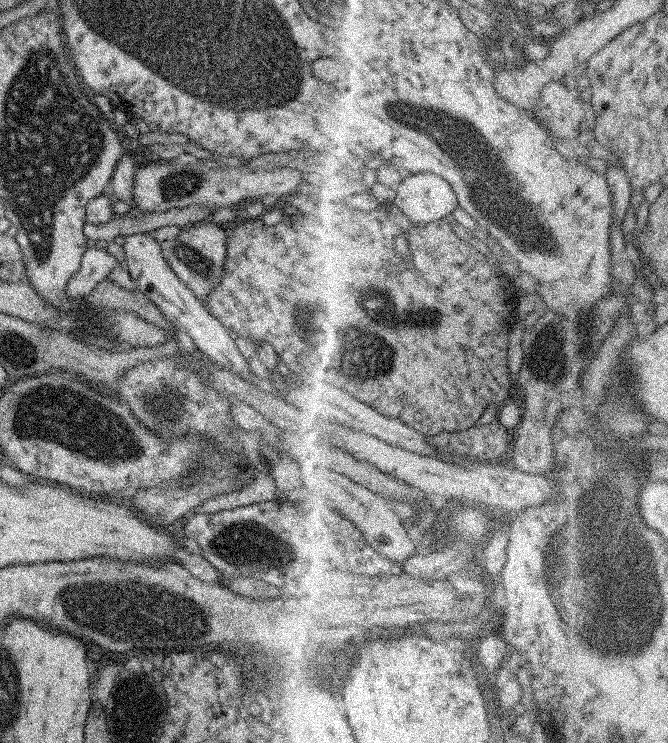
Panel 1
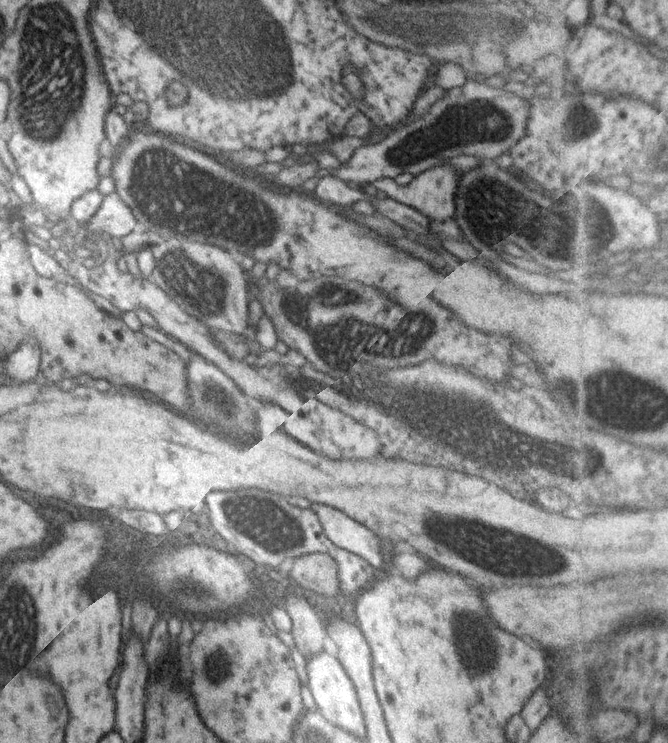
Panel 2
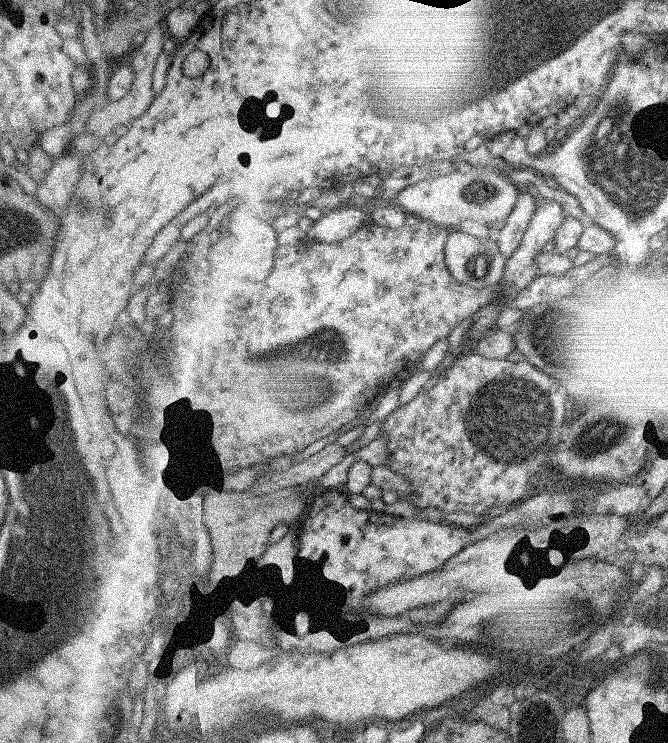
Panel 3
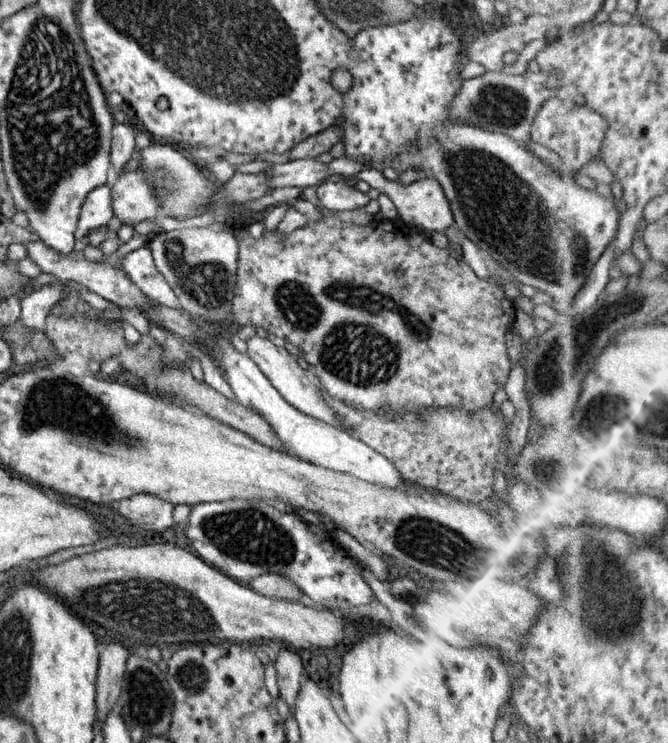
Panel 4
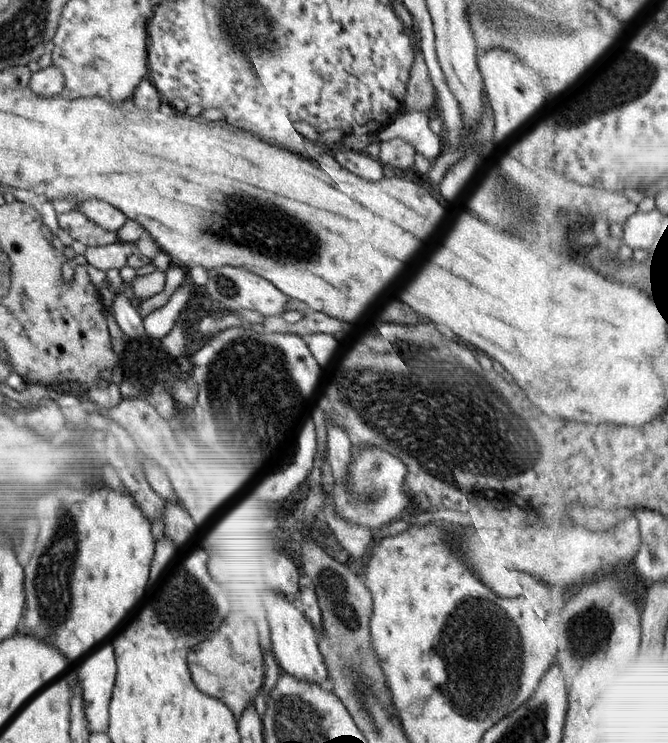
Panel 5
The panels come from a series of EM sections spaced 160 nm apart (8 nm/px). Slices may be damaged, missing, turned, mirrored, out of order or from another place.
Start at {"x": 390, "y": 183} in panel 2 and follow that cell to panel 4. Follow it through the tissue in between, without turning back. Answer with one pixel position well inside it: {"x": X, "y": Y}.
{"x": 423, "y": 204}

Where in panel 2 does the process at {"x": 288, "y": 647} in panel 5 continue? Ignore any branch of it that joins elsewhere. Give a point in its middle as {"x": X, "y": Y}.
{"x": 335, "y": 693}

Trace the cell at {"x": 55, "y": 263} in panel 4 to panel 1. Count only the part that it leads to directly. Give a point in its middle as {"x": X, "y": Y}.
{"x": 6, "y": 258}

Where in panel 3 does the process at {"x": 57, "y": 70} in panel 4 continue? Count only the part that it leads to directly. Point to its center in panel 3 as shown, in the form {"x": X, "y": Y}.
{"x": 616, "y": 164}

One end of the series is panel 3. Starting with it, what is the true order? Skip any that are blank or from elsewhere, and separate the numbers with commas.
3, 1, 4, 2, 5

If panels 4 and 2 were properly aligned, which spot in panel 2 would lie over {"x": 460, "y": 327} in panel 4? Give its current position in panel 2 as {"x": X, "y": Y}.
{"x": 475, "y": 313}

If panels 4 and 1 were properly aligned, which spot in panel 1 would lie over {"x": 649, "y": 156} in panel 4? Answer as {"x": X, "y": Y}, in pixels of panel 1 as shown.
{"x": 654, "y": 141}

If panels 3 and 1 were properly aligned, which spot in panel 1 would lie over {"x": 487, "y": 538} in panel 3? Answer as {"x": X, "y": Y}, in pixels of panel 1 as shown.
{"x": 176, "y": 525}

